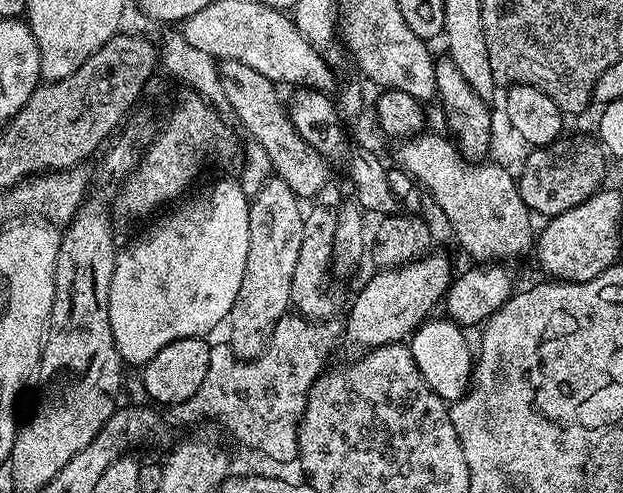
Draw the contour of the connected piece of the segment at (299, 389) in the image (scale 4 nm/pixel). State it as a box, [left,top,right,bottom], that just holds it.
[167,313,346,464]

